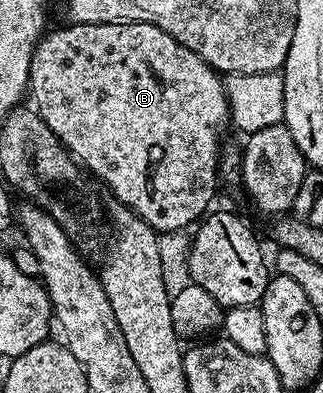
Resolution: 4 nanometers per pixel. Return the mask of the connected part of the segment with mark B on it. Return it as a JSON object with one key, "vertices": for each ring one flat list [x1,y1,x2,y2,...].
{"vertices":[[133,22,132,24,66,24,63,30,51,29,43,33,38,45,32,52,30,61,30,85,28,98,31,98,33,109,38,111,40,120,52,128,63,146,91,175,95,174,112,193,117,201,128,207,133,214,143,218,153,230,182,230,186,225,197,223,211,209,210,201,214,198,214,189,220,186,218,163,220,161,220,147,223,145,222,133,230,122,230,101,226,98,226,83,218,71,213,70,196,52,184,48,168,32,156,28,152,24]]}

